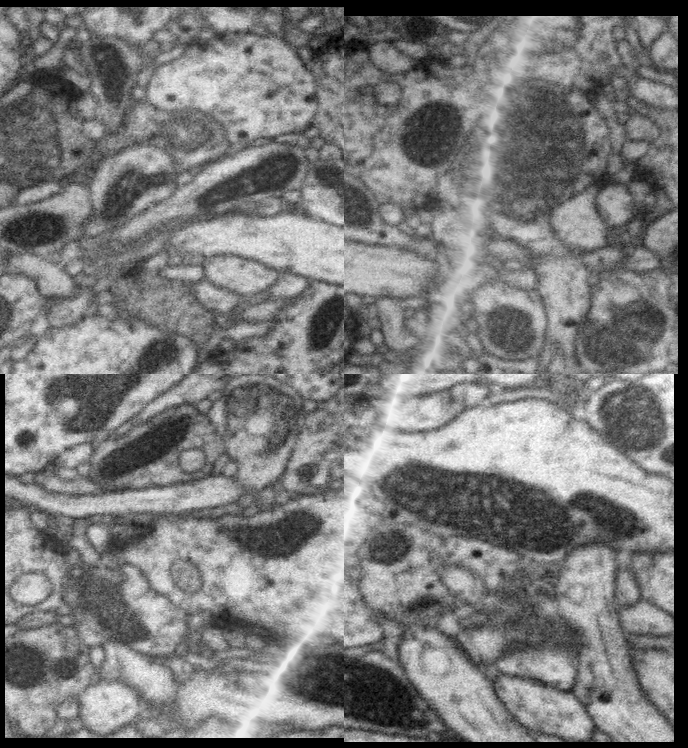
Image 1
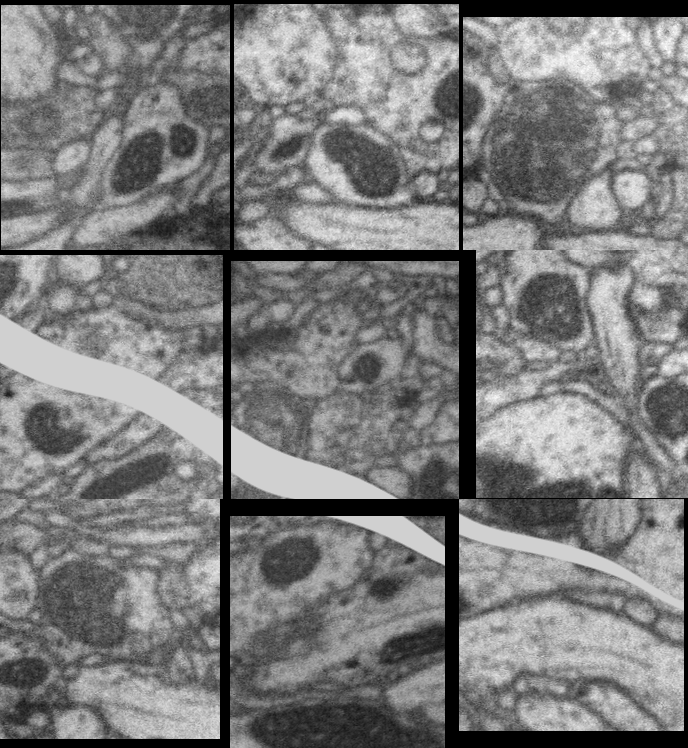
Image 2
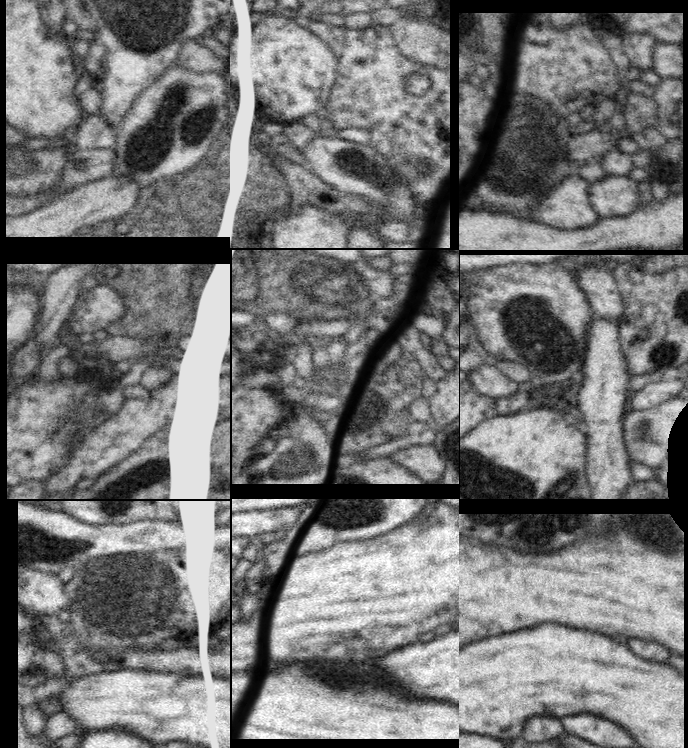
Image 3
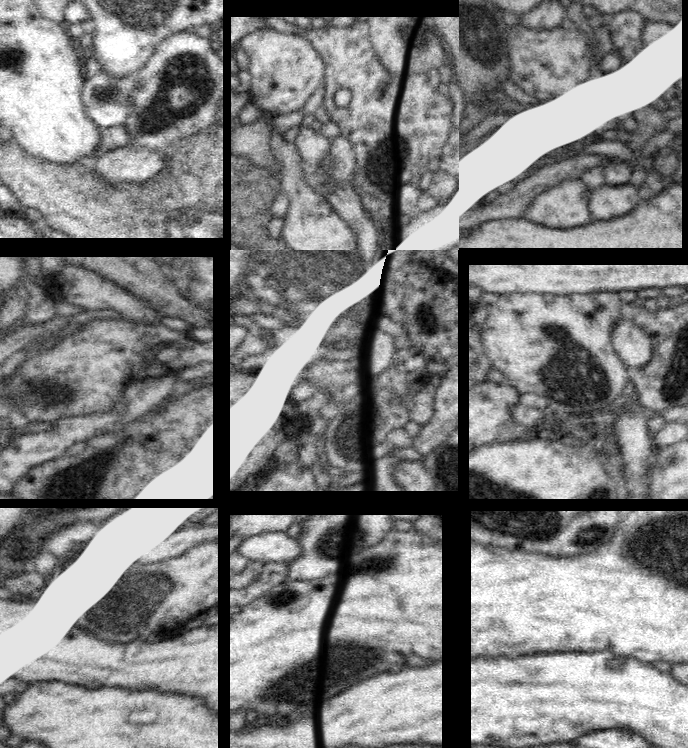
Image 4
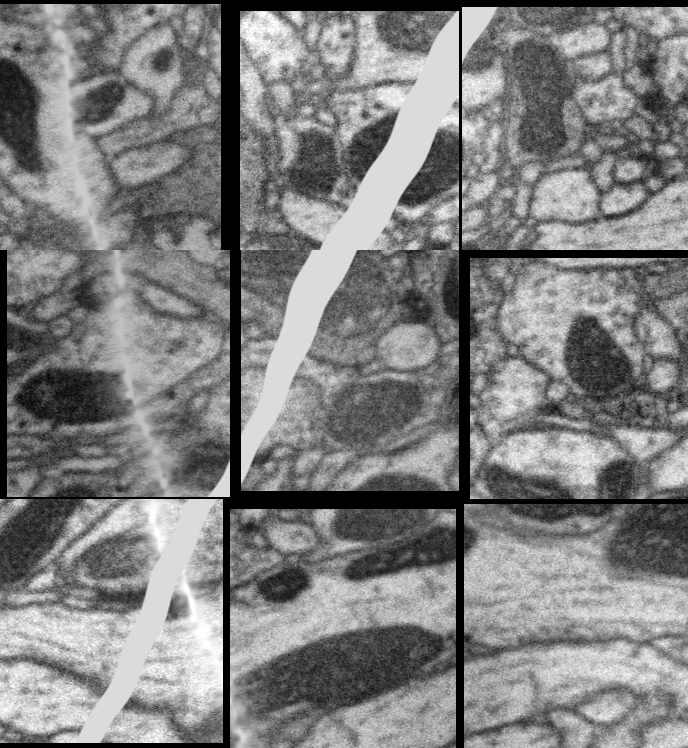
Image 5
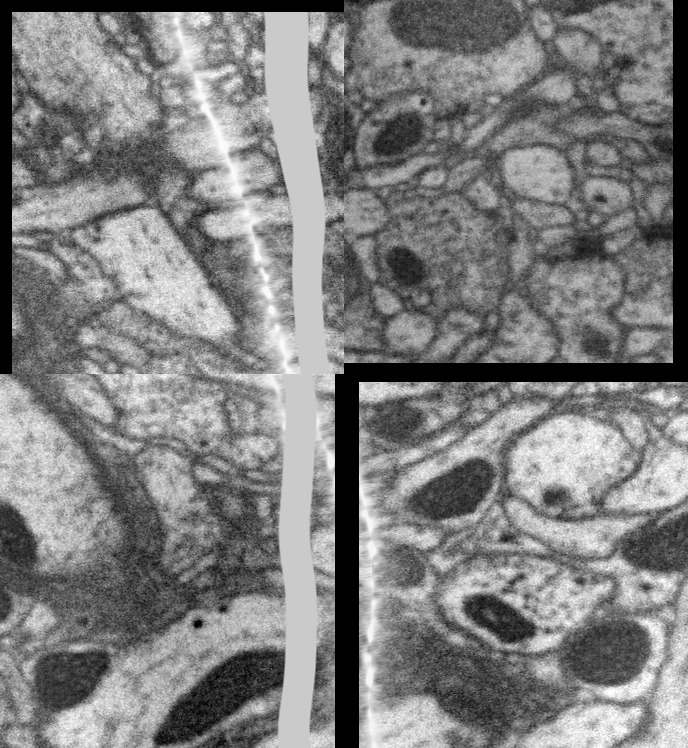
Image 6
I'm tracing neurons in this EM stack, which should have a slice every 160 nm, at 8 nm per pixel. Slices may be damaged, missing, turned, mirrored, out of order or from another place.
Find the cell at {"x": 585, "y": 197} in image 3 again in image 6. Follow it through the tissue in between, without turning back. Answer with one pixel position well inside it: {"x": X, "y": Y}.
{"x": 541, "y": 173}

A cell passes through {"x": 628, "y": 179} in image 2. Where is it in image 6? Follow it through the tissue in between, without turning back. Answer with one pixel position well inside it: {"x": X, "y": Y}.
{"x": 607, "y": 195}

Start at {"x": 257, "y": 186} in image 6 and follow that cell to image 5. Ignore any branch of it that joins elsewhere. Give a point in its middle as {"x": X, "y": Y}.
{"x": 137, "y": 167}

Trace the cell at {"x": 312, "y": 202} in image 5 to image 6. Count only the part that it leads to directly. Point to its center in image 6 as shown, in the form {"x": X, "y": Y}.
{"x": 359, "y": 212}

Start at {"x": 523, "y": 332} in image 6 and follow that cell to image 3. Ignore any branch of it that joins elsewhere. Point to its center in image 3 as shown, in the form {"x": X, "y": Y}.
{"x": 464, "y": 410}

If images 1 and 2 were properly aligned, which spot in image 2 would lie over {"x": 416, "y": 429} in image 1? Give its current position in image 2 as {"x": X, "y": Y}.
{"x": 434, "y": 444}

